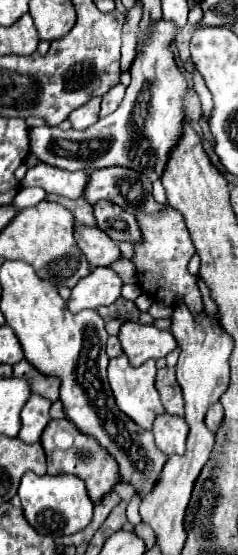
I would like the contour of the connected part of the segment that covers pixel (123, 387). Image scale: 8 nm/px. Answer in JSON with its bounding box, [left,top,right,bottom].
[108,355,164,431]

